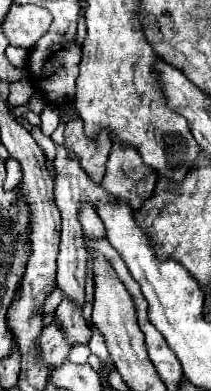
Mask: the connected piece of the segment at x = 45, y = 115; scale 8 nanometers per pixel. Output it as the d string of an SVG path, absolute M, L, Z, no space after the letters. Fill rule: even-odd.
M46 107L40 115L40 119L40 128L42 132L46 136L51 137L60 122L59 110L56 110L56 108Z

